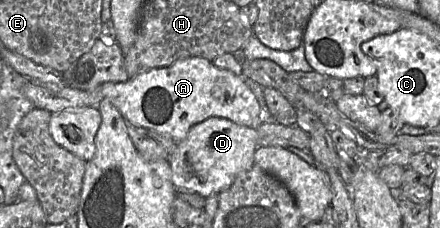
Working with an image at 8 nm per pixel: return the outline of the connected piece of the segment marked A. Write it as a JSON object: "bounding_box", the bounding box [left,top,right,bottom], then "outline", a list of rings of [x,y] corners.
{"bounding_box":[23,57,262,142],"outline":[[[202,57],[181,59],[168,67],[151,69],[127,82],[105,82],[90,91],[66,87],[54,92],[27,82],[23,93],[36,108],[51,114],[69,108],[97,107],[100,101],[108,99],[126,121],[168,136],[176,142],[185,139],[192,126],[210,117],[225,118],[255,129],[262,124],[261,106],[243,76],[227,69],[218,69]]]}

